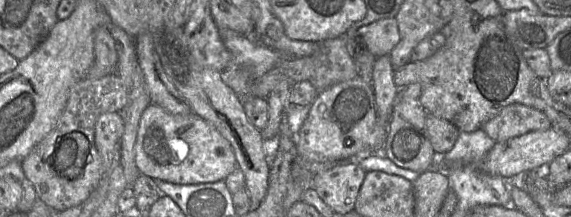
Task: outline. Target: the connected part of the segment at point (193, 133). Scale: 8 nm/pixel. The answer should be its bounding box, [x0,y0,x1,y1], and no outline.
[135,104,238,185]

